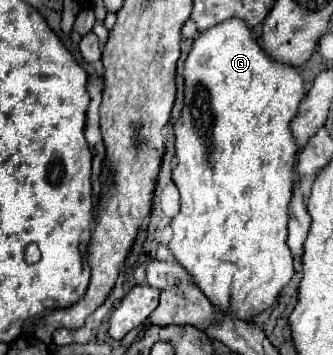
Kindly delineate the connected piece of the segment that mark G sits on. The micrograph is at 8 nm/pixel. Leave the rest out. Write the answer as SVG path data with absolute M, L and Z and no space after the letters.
M240 17L226 19L214 27L198 33L198 37L194 39L192 49L184 61L182 77L184 77L184 109L180 113L180 119L174 123L174 137L176 137L174 147L176 147L178 165L172 171L172 181L176 183L176 187L180 191L180 213L170 223L174 235L172 235L172 241L168 247L174 253L174 257L178 259L178 263L188 273L192 273L192 279L196 279L196 285L202 287L202 291L208 299L216 301L216 305L220 305L220 309L230 311L234 317L252 321L260 311L264 311L276 303L278 293L288 285L288 281L294 275L294 261L292 261L290 249L286 245L286 235L288 235L288 221L290 221L288 205L290 205L292 193L294 193L294 179L296 179L298 145L294 141L290 123L296 117L298 105L306 95L304 77L298 67L284 65L284 63L268 57L264 53L264 49L260 47L260 41L254 35L254 29L248 25L248 21L244 21Z

